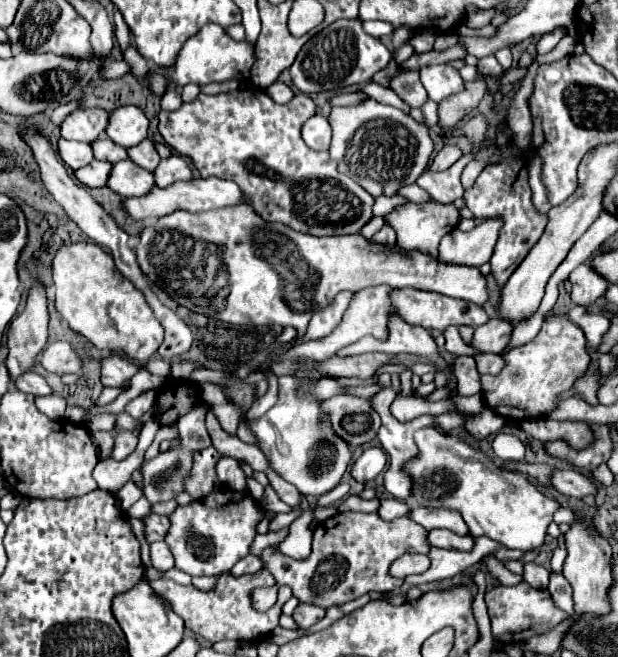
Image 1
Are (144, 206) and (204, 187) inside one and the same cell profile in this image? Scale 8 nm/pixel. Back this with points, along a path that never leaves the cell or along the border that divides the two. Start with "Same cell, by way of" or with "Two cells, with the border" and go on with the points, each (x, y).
Same cell, by way of (199, 194)

